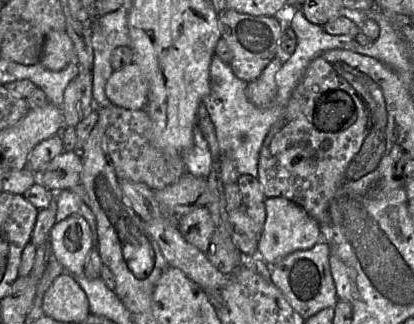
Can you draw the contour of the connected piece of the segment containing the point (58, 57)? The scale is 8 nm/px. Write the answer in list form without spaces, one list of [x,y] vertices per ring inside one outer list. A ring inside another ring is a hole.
[[[51,30],[46,35],[39,63],[51,71],[60,71],[70,63],[78,63],[72,41],[65,30]]]

